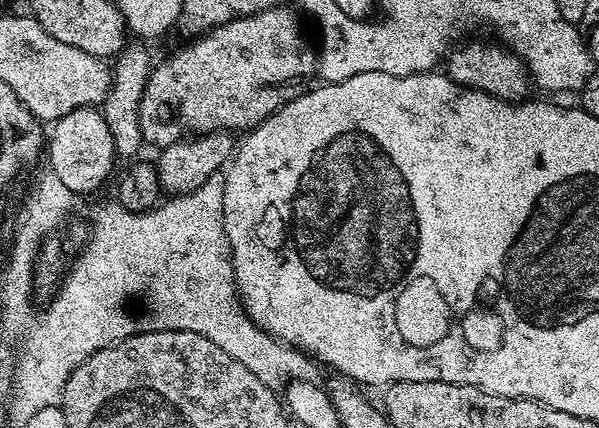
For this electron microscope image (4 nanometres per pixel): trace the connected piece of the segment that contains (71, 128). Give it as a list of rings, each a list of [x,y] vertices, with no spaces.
[[[96,106],[81,107],[54,122],[51,129],[53,135],[51,131],[47,139],[48,166],[57,174],[59,181],[78,196],[99,190],[108,181],[113,162],[119,159],[105,116]]]

